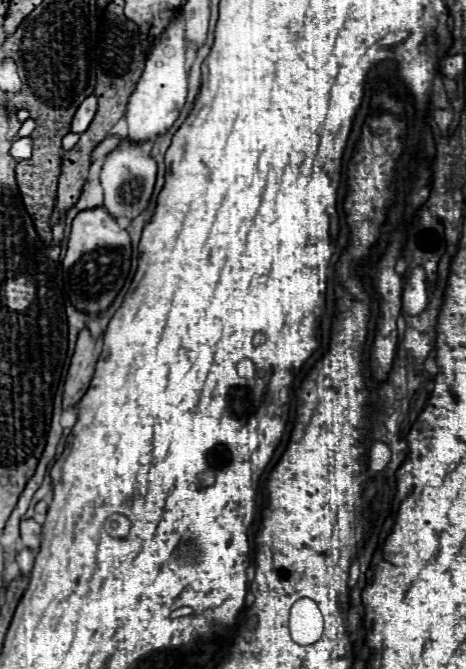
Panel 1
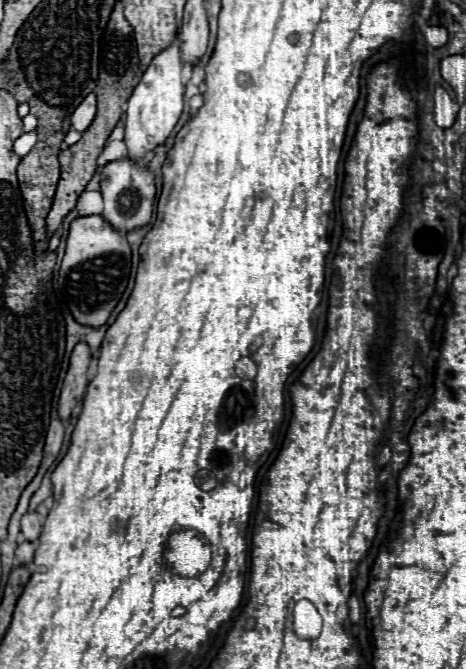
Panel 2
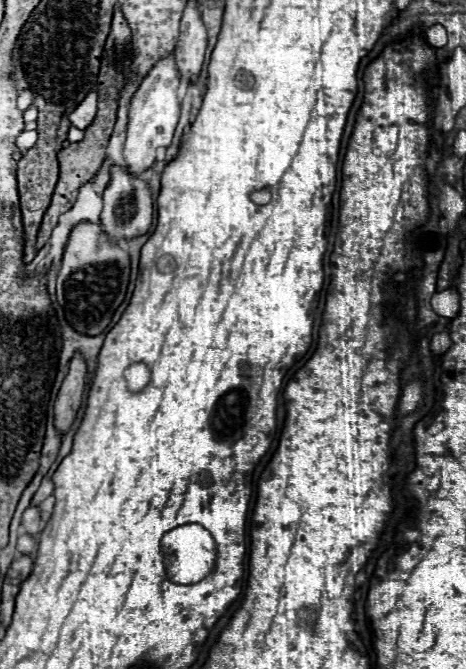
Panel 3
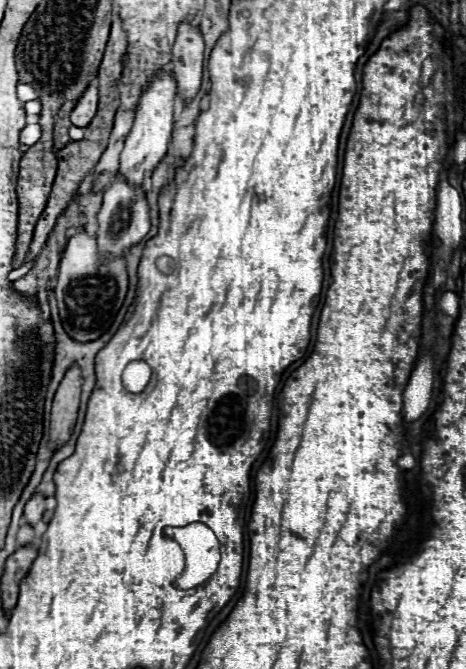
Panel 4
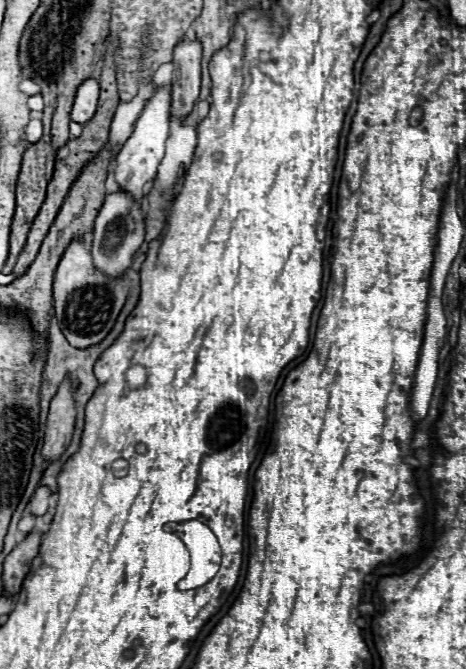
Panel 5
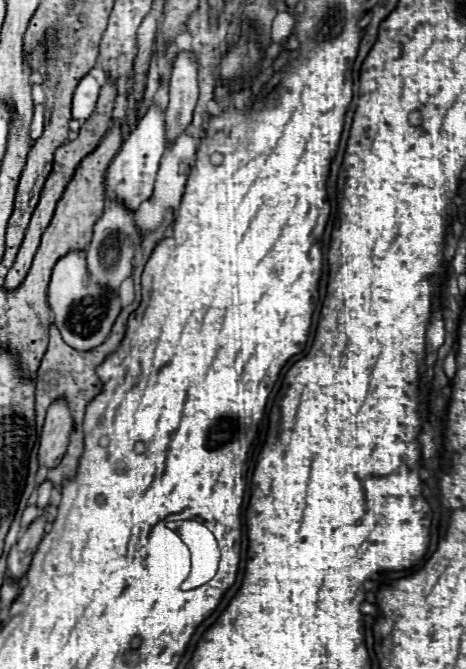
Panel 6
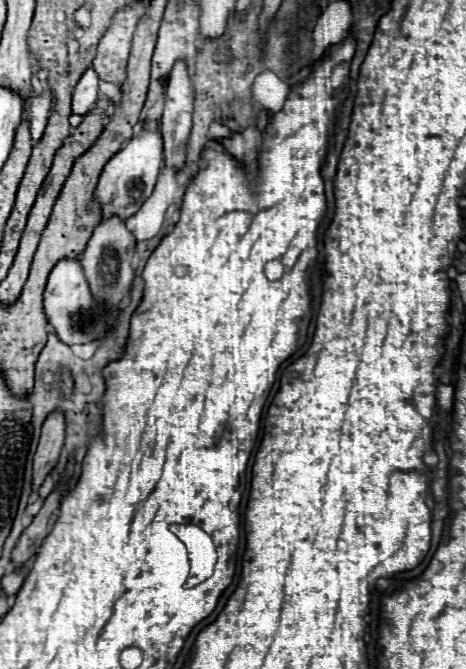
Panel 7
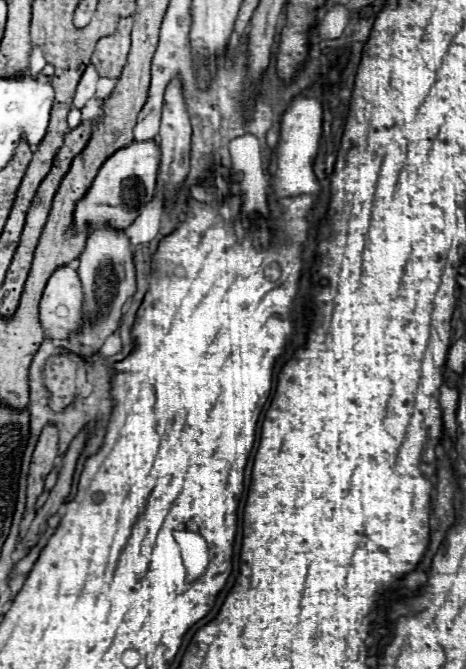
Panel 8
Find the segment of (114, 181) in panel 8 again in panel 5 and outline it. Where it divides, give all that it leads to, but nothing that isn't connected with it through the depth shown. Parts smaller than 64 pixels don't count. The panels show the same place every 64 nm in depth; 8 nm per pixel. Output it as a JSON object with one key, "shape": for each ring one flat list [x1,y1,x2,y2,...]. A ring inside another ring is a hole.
{"shape":[[160,86,154,90,154,94,146,100,146,106,140,114,140,118,134,124,134,132,124,142,122,150,118,152,116,160,116,182,122,190,130,192,136,200,144,196,144,184,154,180,160,160,164,158,164,142,170,136,170,106,172,106,172,88]]}

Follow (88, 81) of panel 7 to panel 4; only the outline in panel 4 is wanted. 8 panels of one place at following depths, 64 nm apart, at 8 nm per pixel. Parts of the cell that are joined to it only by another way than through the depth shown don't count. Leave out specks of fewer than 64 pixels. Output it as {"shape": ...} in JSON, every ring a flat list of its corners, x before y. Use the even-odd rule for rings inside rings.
{"shape":[[90,84,70,114,72,124,78,128,86,128,86,124,90,124,90,120,96,116,96,106,98,106,98,88,96,84]]}

